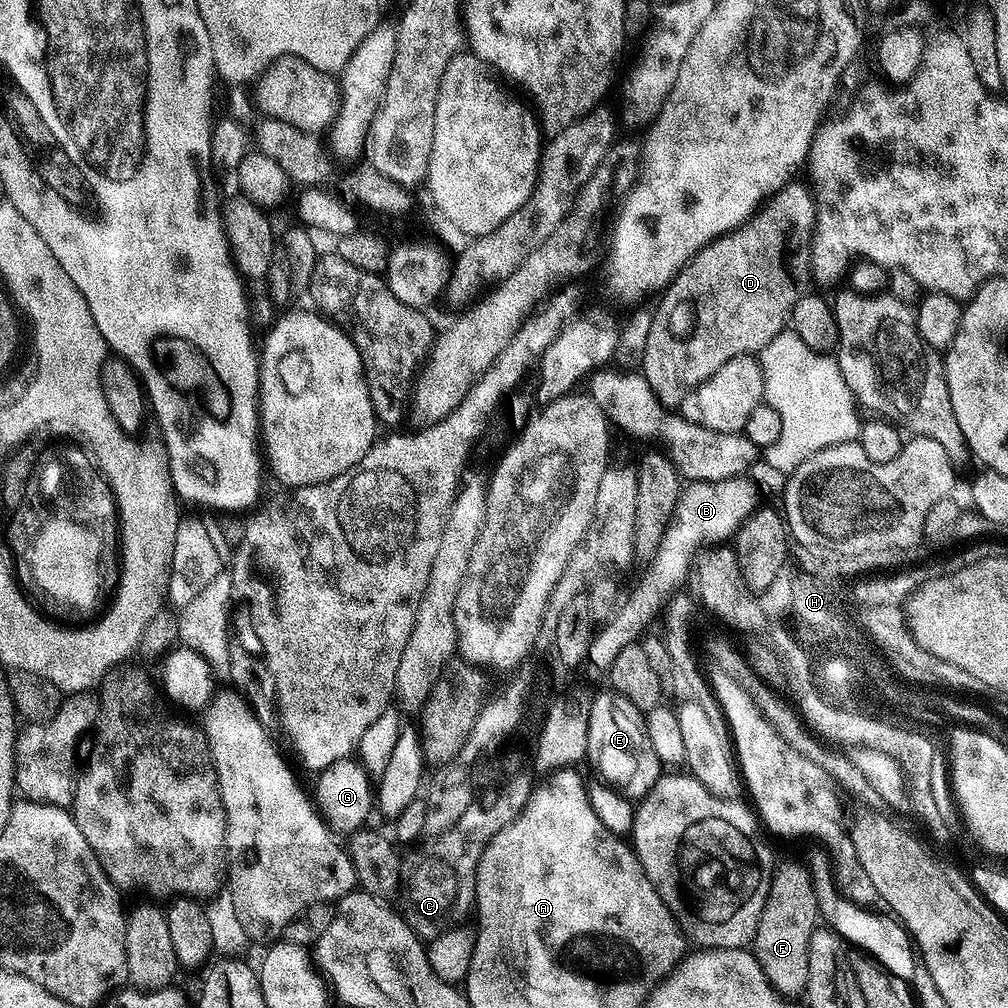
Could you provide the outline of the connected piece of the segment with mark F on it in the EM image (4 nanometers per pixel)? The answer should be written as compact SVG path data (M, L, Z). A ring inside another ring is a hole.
M796 860L786 861L781 868L779 865L773 871L772 885L762 906L758 930L750 948L770 986L785 998L804 996L806 978L810 978L810 938L820 919L820 907L810 868Z

